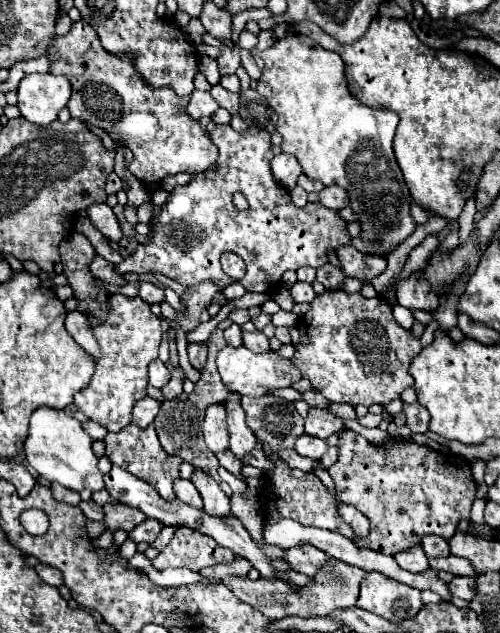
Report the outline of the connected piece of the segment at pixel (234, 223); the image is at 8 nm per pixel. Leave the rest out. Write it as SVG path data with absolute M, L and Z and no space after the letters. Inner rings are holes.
M216 126L216 130L210 134L212 142L218 146L220 156L218 156L218 170L206 170L198 173L190 184L186 186L176 186L170 192L170 198L162 206L160 220L156 224L156 230L152 232L150 240L146 244L140 244L138 250L124 258L120 264L116 264L116 270L120 274L128 272L158 272L164 274L182 286L192 286L202 280L214 280L220 288L226 288L234 280L222 272L220 266L220 256L222 252L234 252L246 262L246 274L240 280L240 284L248 292L272 292L274 288L280 286L282 274L286 270L298 270L304 266L318 268L326 264L326 248L338 248L342 244L350 242L346 222L338 216L336 210L328 210L316 204L306 204L304 208L296 208L290 202L290 194L286 188L278 186L272 178L270 172L270 158L274 156L270 152L270 134L260 130L260 128L248 128L244 134L234 132L232 126ZM234 192L242 192L248 200L248 210L238 210L232 202Z

